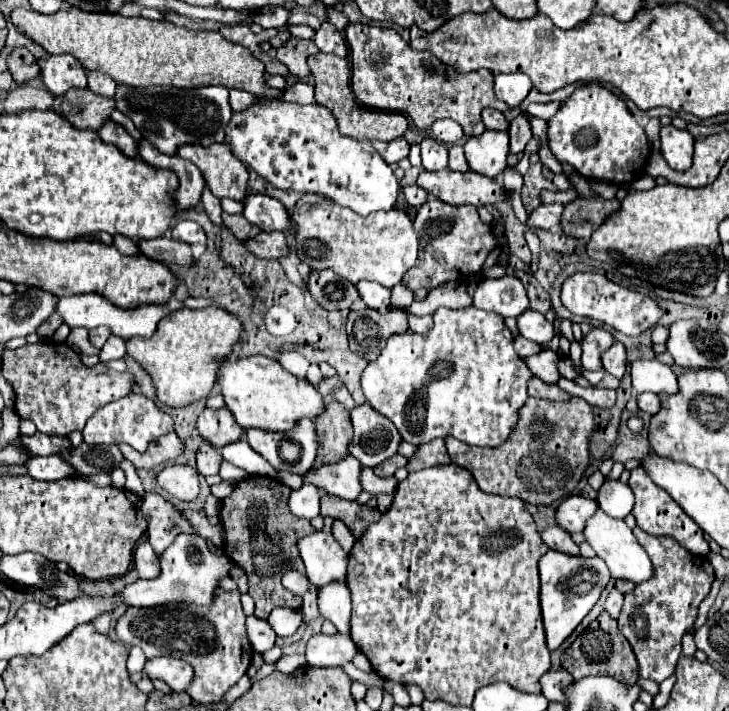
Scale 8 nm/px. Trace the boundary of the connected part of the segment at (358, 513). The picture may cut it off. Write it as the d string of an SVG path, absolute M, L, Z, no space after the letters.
M331 494L321 496L321 516L331 516L333 520L341 520L353 532L355 538L363 536L367 526L381 518L377 508L367 508L361 506L359 502L341 500Z

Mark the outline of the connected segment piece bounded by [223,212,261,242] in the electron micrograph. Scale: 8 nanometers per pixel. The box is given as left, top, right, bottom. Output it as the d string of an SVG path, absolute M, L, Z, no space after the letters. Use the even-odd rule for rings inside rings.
M223 212L223 222L235 234L235 238L239 238L241 242L245 242L249 238L255 238L261 232L243 214L227 214L227 212Z

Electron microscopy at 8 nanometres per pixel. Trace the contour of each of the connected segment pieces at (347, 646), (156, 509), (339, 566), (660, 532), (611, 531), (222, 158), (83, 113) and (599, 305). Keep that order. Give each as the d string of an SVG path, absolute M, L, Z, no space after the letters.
M323 632L313 634L307 642L307 664L309 666L341 666L353 660L357 652L355 642L347 634L327 636Z
M161 494L143 496L143 514L149 522L147 528L149 544L157 554L163 554L179 534L199 536L197 528L193 528L191 522Z
M313 532L299 540L299 552L307 568L307 578L315 586L329 582L345 582L347 552L331 532Z
M633 468L631 470L631 478L629 478L629 486L635 494L635 506L633 506L633 516L637 520L637 526L641 530L645 530L651 536L671 536L675 538L679 544L683 544L683 548L687 548L687 552L695 554L695 556L707 556L709 554L709 544L703 536L703 530L683 512L683 508L663 490L659 488L643 468Z
M597 510L595 516L587 522L583 532L585 532L587 542L597 552L597 556L603 558L605 564L609 566L613 578L623 578L623 580L631 580L635 584L641 584L653 576L653 564L651 564L647 552L643 550L643 546L635 540L635 536L633 536L631 528L625 524L625 520L611 518L603 510Z
M185 144L177 154L185 160L191 160L203 172L209 190L217 198L231 198L241 202L243 196L247 196L249 172L245 164L233 156L227 144L213 144L209 148L199 144Z
M71 90L67 96L55 98L53 110L67 118L75 128L99 130L107 120L111 120L115 100L99 96L91 90Z
M575 272L573 276L569 276L561 286L561 302L571 314L599 320L627 336L637 336L653 328L663 314L663 310L657 306L655 300L641 298L637 292L613 284L603 274L591 274L591 272Z

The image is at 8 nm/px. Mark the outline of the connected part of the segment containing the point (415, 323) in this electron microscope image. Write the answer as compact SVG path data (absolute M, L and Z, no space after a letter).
M409 316L409 328L417 334L427 334L433 328L433 316Z

